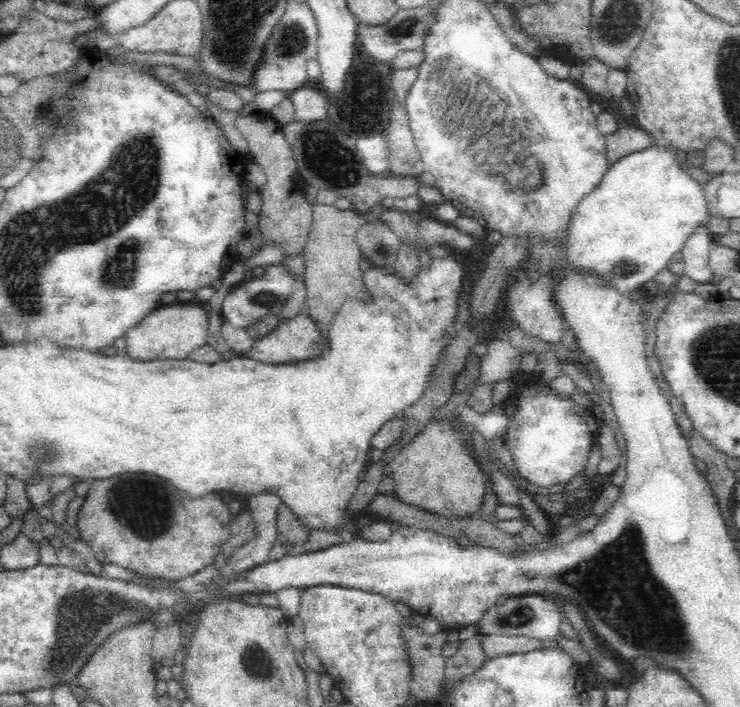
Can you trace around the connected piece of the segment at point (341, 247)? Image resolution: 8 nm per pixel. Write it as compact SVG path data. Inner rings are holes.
M314 203L311 205L311 221L302 247L304 263L304 300L306 312L314 318L326 340L328 325L342 299L358 297L364 299L367 290L363 283L363 272L358 267L362 254L356 245L355 234L364 223L362 214L354 209L342 209L336 203Z

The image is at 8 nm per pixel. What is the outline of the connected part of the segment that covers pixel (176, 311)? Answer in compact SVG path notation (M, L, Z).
M193 300L182 306L160 306L123 334L125 354L139 361L188 359L194 349L207 343L208 329L207 311L198 301Z

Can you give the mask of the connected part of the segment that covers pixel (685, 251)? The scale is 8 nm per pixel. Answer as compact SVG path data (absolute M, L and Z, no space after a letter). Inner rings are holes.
M698 221L692 227L681 248L686 277L702 284L712 282L715 273L711 270L708 256L714 239L715 236L707 229L707 223L704 221Z

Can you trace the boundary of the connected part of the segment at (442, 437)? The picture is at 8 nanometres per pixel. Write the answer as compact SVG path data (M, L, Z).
M455 413L452 416L430 419L418 434L398 448L398 451L392 456L390 476L396 484L394 494L405 502L411 502L421 508L447 516L468 516L468 514L479 513L486 495L488 475L482 461L478 459L478 450L474 442L476 442L474 432L466 422L455 416Z

